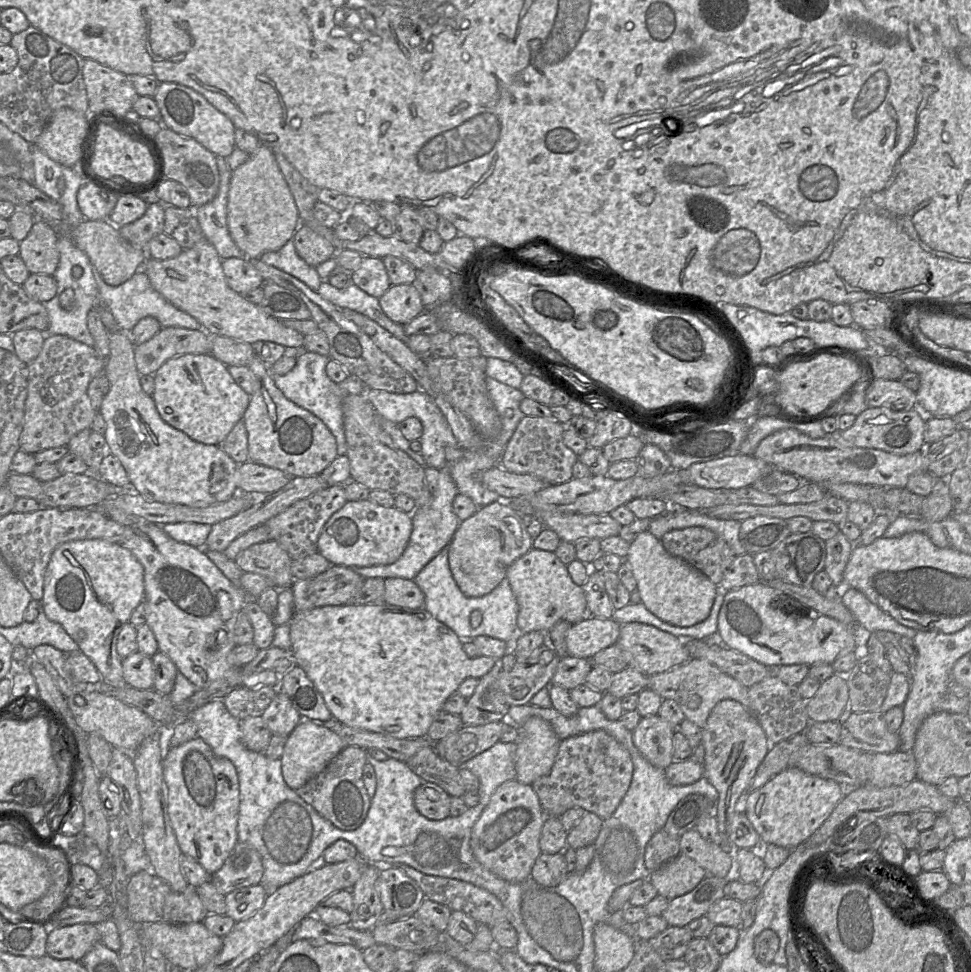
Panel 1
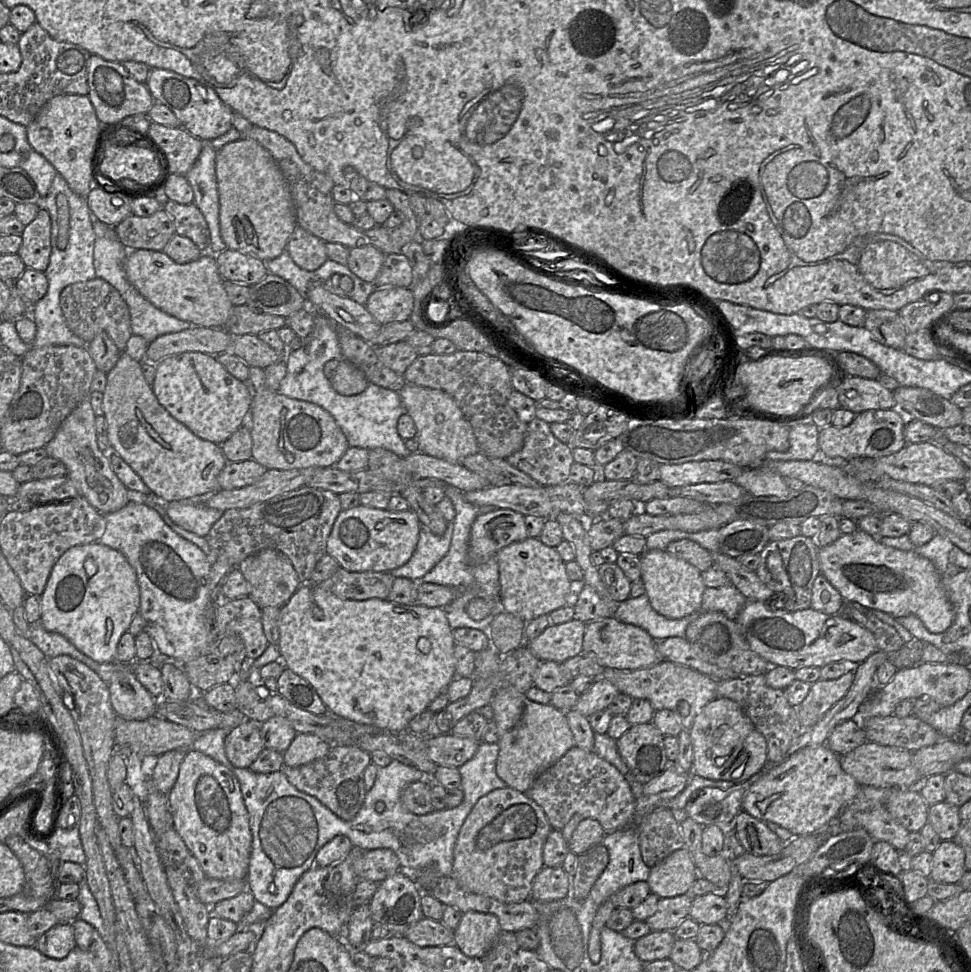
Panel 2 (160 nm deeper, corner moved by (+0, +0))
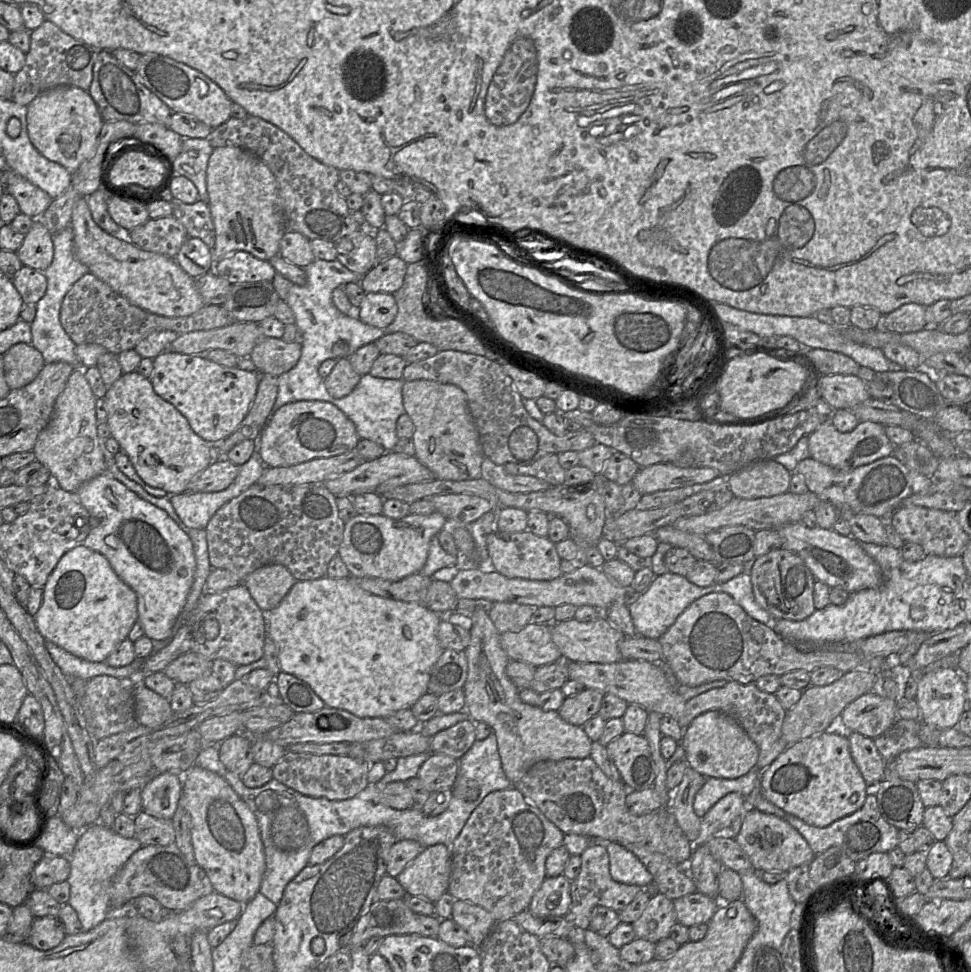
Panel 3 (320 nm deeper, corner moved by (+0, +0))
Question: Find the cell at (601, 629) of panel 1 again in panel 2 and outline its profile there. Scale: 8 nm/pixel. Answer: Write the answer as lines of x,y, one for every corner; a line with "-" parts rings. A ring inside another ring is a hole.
574,618
563,624
551,624
525,646
541,661
563,663
583,652
586,623

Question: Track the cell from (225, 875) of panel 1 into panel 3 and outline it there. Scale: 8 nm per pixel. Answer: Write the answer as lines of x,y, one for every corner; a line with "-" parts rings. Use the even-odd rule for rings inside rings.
177,845
142,846
112,879
108,896
110,908
121,908
140,896
152,896
167,912
181,912
214,888
205,871
197,863
189,863

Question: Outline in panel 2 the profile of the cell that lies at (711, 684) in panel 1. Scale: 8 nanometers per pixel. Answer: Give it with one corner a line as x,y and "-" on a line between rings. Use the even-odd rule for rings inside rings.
668,660
636,670
606,667
600,678
608,680
620,693
627,694
633,699
648,700
655,711
662,709
673,711
679,717
685,730
690,730
697,714
707,703
717,698
717,680
695,669

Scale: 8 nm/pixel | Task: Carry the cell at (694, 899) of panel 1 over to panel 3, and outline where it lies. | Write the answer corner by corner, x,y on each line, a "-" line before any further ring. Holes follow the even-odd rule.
656,891
650,899
642,915
632,923
636,938
656,944
669,937
671,927
677,923
673,901

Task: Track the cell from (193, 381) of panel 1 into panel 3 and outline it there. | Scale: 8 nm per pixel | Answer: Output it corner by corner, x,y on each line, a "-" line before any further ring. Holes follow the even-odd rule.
166,350
153,359
153,371
149,379
154,392
171,403
199,437
215,446
230,436
248,414
256,397
260,375
238,367
221,366
209,360
205,354
180,354

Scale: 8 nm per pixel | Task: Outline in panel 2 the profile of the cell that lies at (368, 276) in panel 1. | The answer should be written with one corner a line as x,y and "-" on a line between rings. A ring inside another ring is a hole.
373,245
354,247
349,250
348,268
360,279
374,282
386,254

